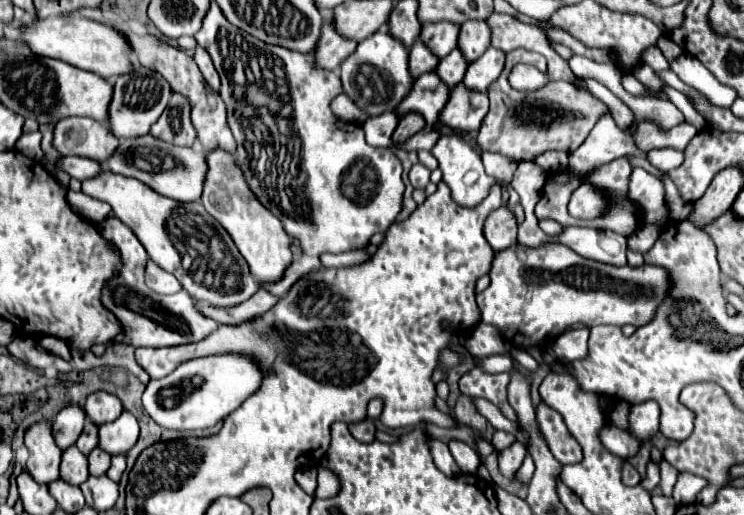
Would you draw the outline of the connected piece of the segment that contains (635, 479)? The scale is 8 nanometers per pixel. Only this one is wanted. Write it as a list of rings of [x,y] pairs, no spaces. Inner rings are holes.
[[[624,463],[624,467],[622,467],[622,481],[626,483],[626,485],[638,485],[640,483],[640,473],[630,465],[630,463]]]

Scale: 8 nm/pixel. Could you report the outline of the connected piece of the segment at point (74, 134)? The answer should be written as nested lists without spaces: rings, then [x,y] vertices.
[[[70,117],[54,125],[52,147],[60,155],[84,155],[102,165],[116,153],[120,141],[114,133],[98,121],[84,117]]]

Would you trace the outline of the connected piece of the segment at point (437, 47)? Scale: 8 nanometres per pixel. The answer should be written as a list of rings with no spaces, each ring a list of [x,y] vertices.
[[[448,23],[422,25],[418,41],[422,41],[438,59],[442,59],[452,49],[456,49],[456,33],[458,31],[460,31],[458,25],[448,25]]]

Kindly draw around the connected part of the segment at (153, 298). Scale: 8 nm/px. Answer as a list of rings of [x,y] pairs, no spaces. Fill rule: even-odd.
[[[110,215],[106,221],[98,223],[98,229],[120,249],[124,261],[120,275],[108,281],[102,295],[104,305],[120,319],[124,329],[128,329],[128,333],[124,333],[120,341],[134,347],[172,347],[202,341],[212,331],[216,331],[218,323],[210,317],[204,317],[186,291],[180,291],[180,295],[158,295],[144,285],[144,267],[148,261],[148,253],[130,227],[126,227],[116,215]]]

